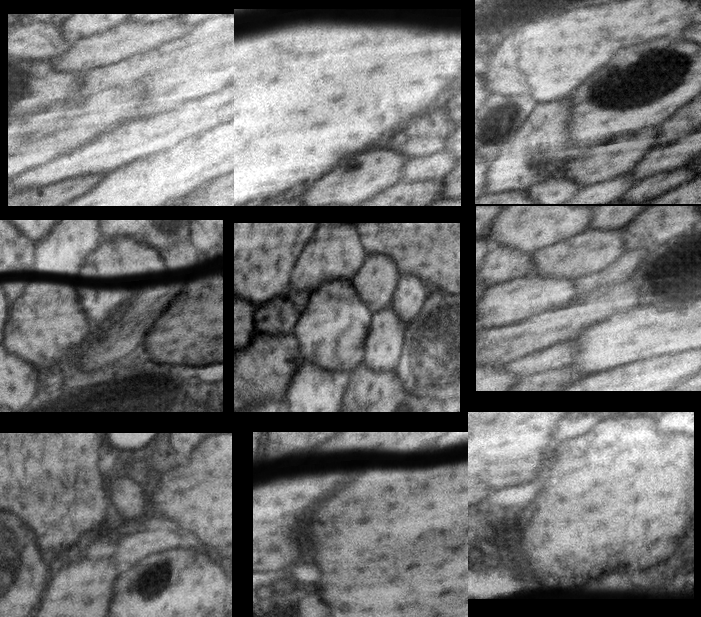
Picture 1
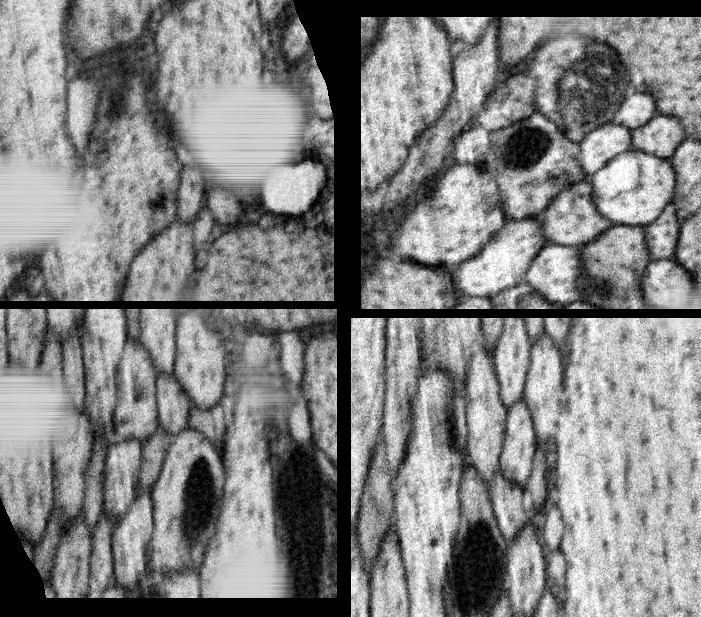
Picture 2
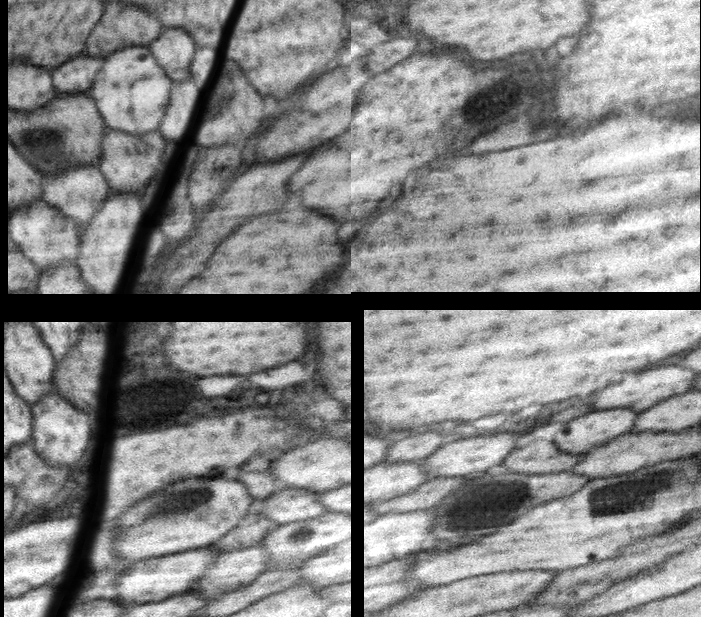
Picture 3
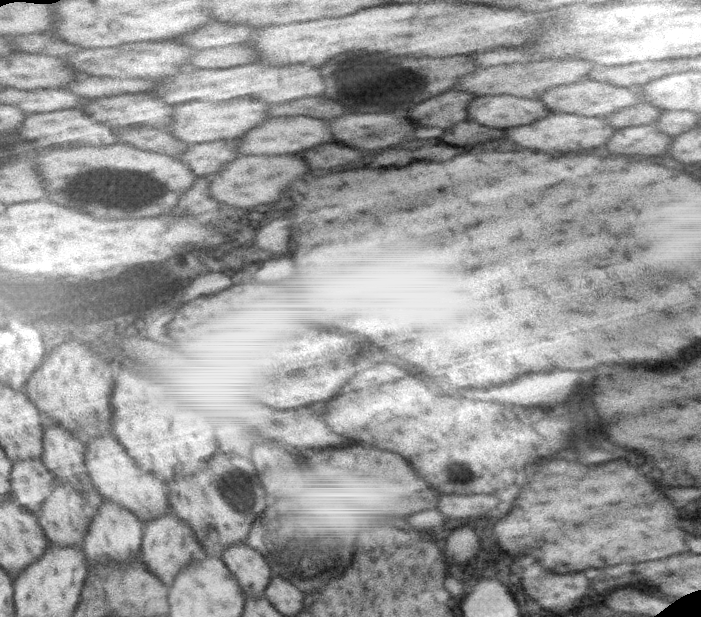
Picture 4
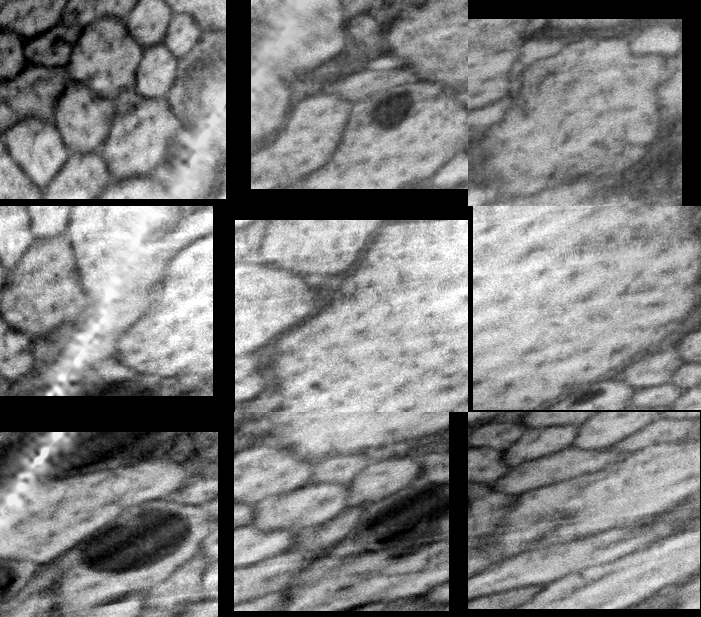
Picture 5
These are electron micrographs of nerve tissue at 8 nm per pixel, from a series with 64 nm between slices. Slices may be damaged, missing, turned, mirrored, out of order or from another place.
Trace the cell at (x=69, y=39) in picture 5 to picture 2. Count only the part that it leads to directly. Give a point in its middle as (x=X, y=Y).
(x=660, y=240)

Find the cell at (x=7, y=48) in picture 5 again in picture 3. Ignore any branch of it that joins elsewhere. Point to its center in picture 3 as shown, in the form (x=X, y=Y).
(x=22, y=86)

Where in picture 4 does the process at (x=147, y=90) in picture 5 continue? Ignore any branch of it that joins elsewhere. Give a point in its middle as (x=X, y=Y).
(x=247, y=567)

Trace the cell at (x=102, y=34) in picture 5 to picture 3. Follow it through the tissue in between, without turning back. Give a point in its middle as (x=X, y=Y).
(x=131, y=90)

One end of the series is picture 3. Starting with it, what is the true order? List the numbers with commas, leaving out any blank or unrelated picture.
3, 2, 4, 1, 5

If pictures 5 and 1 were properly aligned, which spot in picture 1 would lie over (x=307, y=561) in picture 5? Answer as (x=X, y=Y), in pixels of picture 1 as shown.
(x=574, y=317)

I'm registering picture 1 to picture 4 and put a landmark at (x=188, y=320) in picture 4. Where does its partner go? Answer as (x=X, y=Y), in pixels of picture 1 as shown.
(x=181, y=346)

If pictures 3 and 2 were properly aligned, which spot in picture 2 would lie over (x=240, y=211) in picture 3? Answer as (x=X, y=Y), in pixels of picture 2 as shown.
(x=459, y=86)

